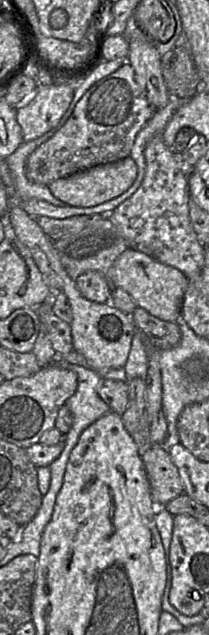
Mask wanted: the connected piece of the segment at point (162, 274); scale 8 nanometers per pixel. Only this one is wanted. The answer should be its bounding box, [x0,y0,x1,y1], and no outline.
[109,248,189,322]

